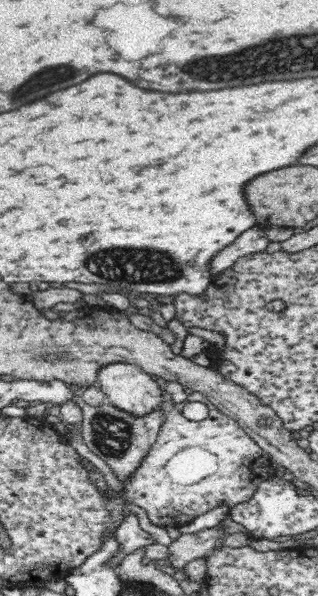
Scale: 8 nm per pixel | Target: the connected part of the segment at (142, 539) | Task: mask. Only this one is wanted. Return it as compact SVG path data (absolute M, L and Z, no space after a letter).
M127 515L116 530L114 537L117 540L120 550L106 563L110 568L119 568L120 563L129 554L134 553L139 548L155 543L150 534L141 530L137 516Z

